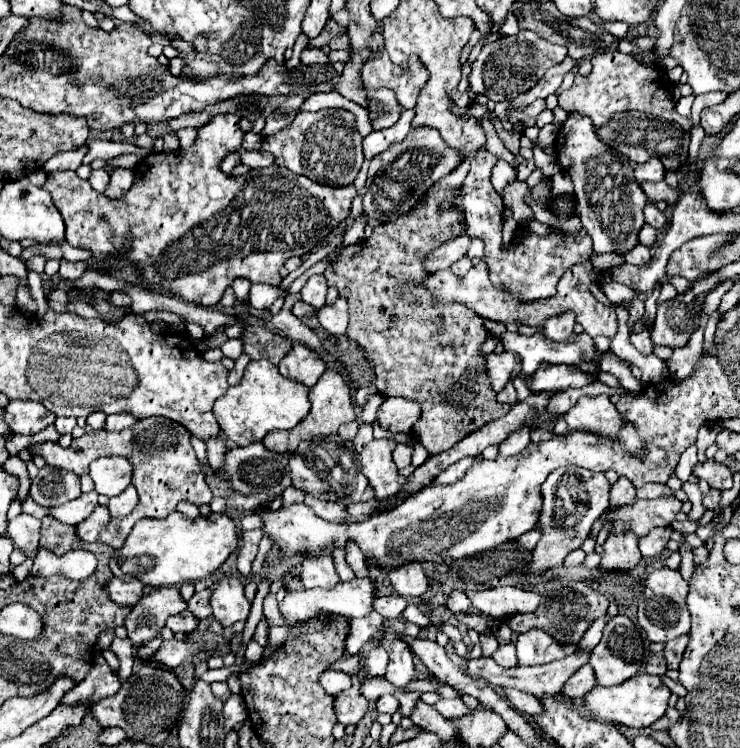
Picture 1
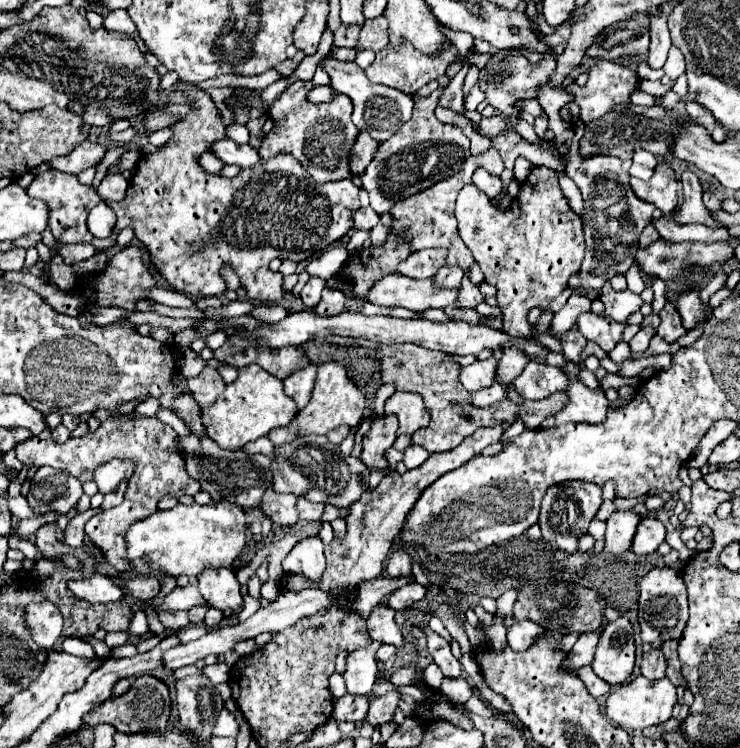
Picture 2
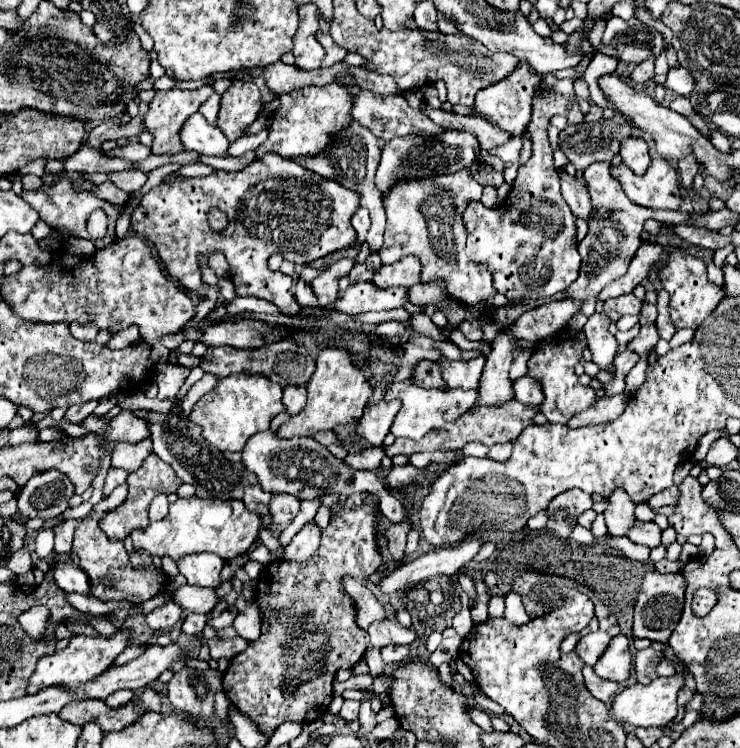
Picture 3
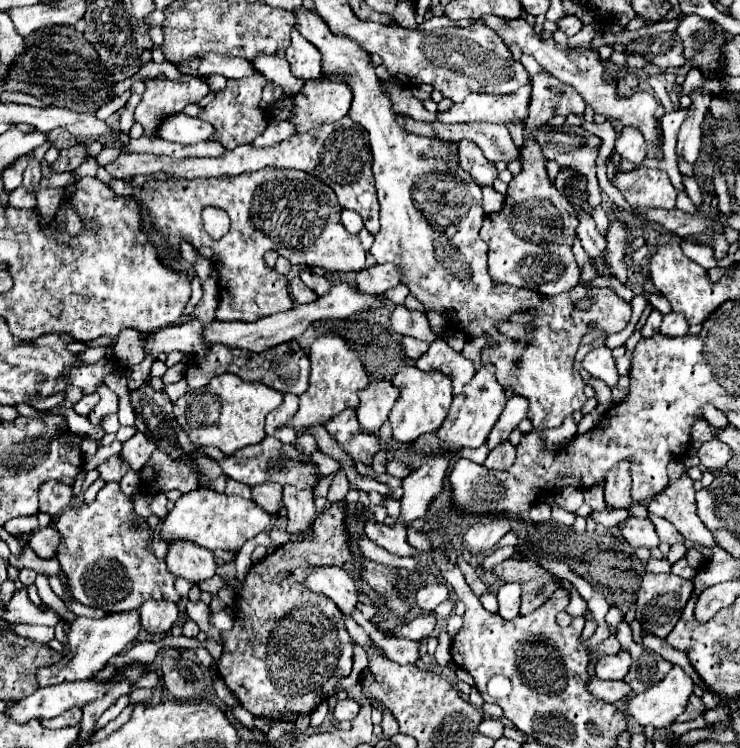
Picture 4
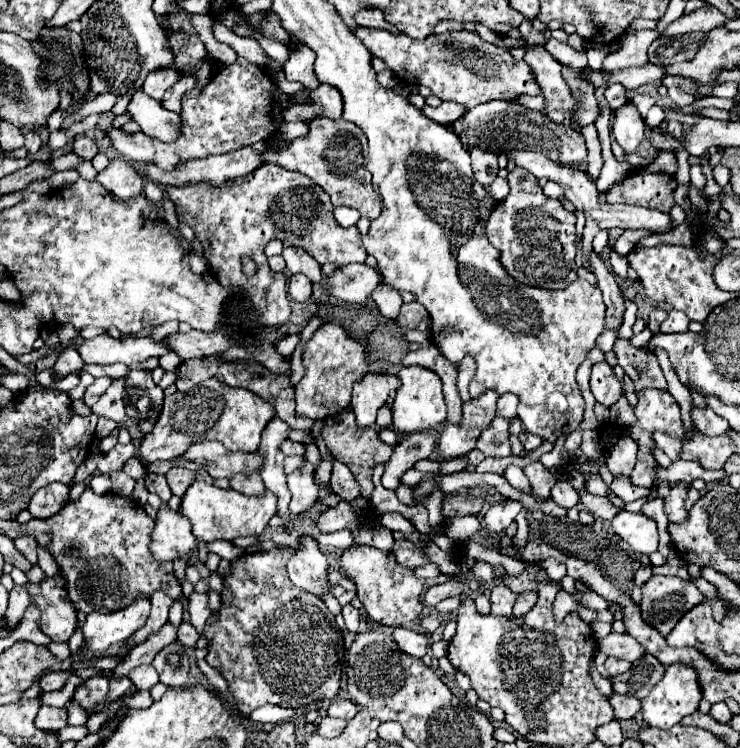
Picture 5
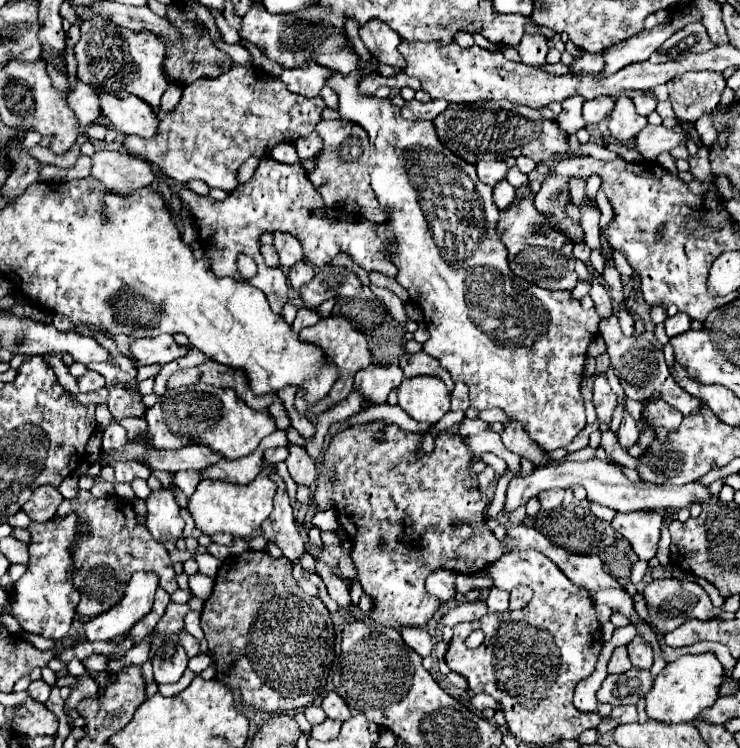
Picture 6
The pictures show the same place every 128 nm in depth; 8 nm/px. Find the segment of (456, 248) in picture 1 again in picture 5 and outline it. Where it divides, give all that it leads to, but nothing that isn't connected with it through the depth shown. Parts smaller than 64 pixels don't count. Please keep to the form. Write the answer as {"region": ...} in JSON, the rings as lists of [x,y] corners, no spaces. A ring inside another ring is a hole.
{"region":[[[348,264],[326,280],[326,288],[340,300],[364,302],[380,286],[380,272],[368,264]]]}

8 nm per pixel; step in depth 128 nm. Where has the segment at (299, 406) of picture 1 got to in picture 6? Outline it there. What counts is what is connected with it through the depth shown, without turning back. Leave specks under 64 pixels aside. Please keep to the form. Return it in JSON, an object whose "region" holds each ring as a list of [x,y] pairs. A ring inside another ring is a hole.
{"region":[[[192,384],[176,390],[166,390],[158,404],[146,412],[148,430],[146,436],[154,448],[180,448],[180,444],[200,442],[214,452],[220,452],[228,460],[238,460],[252,454],[260,440],[276,430],[274,418],[268,410],[252,410],[236,392],[228,388],[216,388],[208,384]],[[206,414],[206,422],[202,420]]]}

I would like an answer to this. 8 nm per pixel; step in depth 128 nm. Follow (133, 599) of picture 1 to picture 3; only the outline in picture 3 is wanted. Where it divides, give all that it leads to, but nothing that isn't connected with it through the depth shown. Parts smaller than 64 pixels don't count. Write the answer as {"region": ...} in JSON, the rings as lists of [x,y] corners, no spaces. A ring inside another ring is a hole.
{"region":[[[58,562],[56,564],[54,580],[66,592],[78,592],[78,594],[90,596],[92,584],[88,580],[88,574],[84,574],[84,570],[80,570],[78,566],[74,566],[70,562]]]}

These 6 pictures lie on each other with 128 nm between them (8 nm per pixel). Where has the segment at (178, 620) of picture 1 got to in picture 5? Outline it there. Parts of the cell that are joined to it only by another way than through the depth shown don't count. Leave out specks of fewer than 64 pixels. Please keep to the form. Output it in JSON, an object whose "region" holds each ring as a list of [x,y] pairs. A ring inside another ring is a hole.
{"region":[[[154,592],[150,596],[150,602],[152,602],[150,616],[148,616],[146,624],[132,636],[134,642],[144,642],[150,634],[158,632],[168,622],[168,612],[170,612],[170,606],[174,604],[174,600],[168,598],[164,592]]]}

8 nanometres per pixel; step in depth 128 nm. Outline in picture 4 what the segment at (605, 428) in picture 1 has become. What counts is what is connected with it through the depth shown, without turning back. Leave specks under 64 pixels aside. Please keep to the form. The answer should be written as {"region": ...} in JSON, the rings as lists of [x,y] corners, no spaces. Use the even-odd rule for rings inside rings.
{"region":[[[300,8],[296,14],[296,28],[300,28],[300,34],[310,40],[322,54],[322,72],[324,74],[348,74],[348,84],[354,90],[354,102],[350,108],[350,118],[362,124],[370,134],[370,148],[372,148],[372,172],[376,178],[376,190],[378,190],[378,202],[380,202],[380,232],[374,238],[370,254],[376,258],[378,264],[392,262],[400,268],[404,268],[404,284],[410,288],[412,296],[416,296],[428,310],[454,310],[456,312],[456,328],[460,322],[460,330],[466,332],[470,338],[476,338],[480,334],[488,334],[488,344],[482,350],[482,364],[494,364],[496,366],[496,378],[506,388],[512,386],[516,394],[526,396],[530,400],[528,418],[532,420],[534,428],[554,428],[560,426],[562,420],[576,410],[584,406],[588,400],[584,394],[584,380],[580,374],[574,372],[574,354],[580,348],[580,342],[586,334],[586,328],[590,322],[596,324],[596,328],[602,328],[606,334],[620,332],[632,316],[632,306],[624,298],[620,298],[614,290],[602,288],[586,292],[580,284],[568,292],[562,292],[558,296],[542,296],[532,290],[516,290],[508,286],[496,286],[488,276],[488,244],[480,240],[478,230],[484,220],[482,210],[482,188],[476,186],[476,182],[454,162],[444,162],[442,156],[448,154],[448,142],[432,140],[432,138],[420,138],[414,134],[408,134],[398,128],[394,122],[394,108],[392,102],[382,88],[382,82],[378,80],[374,72],[374,64],[370,62],[368,54],[350,38],[332,34],[326,28],[326,22],[312,10]],[[424,156],[424,158],[422,158]],[[594,296],[596,302],[592,308],[578,312],[574,310],[574,304],[582,298]],[[526,322],[536,322],[536,330],[532,334],[524,332]],[[492,342],[498,342],[500,346],[494,350],[490,348]]]}

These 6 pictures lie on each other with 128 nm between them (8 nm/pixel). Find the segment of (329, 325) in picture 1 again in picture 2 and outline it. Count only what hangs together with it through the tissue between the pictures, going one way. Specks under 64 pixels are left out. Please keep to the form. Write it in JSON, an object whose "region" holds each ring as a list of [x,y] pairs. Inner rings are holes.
{"region":[[[324,290],[316,312],[320,316],[336,316],[344,310],[344,294],[340,290]]]}

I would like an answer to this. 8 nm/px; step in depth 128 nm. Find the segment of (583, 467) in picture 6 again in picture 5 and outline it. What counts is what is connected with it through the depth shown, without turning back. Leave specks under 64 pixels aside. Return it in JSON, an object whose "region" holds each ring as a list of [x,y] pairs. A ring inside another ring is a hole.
{"region":[[[504,500],[500,504],[494,504],[482,518],[486,534],[488,536],[498,536],[502,534],[518,516],[522,510],[522,504],[518,500]]]}

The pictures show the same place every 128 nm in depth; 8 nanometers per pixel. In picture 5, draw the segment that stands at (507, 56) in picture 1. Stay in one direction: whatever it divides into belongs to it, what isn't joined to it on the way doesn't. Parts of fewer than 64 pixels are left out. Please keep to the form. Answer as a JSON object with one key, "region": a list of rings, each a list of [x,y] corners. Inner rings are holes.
{"region":[[[518,96],[518,100],[514,100],[514,102],[530,108],[530,110],[540,110],[540,108],[544,108],[544,98],[542,98],[542,96]],[[442,102],[438,108],[432,108],[432,106],[424,106],[422,114],[438,124],[444,124],[444,126],[450,126],[452,122],[460,120],[464,116],[466,108],[462,104],[456,104],[456,102]]]}

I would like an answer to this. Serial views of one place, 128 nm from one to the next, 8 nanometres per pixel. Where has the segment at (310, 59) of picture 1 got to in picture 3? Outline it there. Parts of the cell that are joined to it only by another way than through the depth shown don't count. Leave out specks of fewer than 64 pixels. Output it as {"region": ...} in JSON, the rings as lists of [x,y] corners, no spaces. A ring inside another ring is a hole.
{"region":[[[342,72],[340,76],[336,76],[336,84],[346,86],[352,94],[354,94],[354,104],[352,104],[352,118],[358,124],[364,124],[376,138],[388,142],[394,136],[404,136],[404,134],[440,134],[442,128],[438,128],[426,114],[414,110],[408,106],[406,98],[394,94],[394,96],[376,96],[370,90],[364,90],[356,84],[354,76],[350,72]]]}

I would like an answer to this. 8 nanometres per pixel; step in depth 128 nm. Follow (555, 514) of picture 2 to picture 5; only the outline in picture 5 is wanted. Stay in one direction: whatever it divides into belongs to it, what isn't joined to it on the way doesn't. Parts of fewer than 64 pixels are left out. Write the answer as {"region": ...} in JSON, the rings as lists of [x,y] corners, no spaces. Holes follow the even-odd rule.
{"region":[[[558,480],[556,486],[552,488],[552,500],[554,500],[556,504],[564,506],[564,508],[572,508],[572,506],[576,506],[576,504],[580,502],[580,496],[578,496],[578,492],[572,488],[570,482]]]}

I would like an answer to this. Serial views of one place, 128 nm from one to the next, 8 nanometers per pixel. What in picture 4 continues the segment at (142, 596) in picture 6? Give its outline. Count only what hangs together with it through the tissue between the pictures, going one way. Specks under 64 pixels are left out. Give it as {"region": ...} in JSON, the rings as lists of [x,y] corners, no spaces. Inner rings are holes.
{"region":[[[37,574],[35,584],[42,602],[58,613],[61,618],[64,618],[64,622],[68,624],[70,652],[74,652],[74,654],[64,656],[60,662],[56,662],[56,664],[52,664],[52,666],[40,668],[40,672],[38,672],[38,684],[40,684],[40,686],[60,684],[60,682],[64,682],[64,680],[94,678],[94,676],[108,664],[108,660],[110,660],[112,656],[120,654],[120,652],[122,652],[130,642],[134,642],[134,638],[138,636],[138,630],[140,630],[140,612],[138,612],[138,610],[112,614],[112,616],[102,618],[102,620],[82,618],[82,616],[76,616],[76,614],[54,594],[45,575]]]}

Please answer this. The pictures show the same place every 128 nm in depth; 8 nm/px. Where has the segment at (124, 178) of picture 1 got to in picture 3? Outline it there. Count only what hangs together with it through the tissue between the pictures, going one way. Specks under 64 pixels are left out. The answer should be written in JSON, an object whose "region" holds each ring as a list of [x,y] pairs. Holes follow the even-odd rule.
{"region":[[[102,182],[102,184],[98,184],[98,186],[96,186],[96,190],[94,190],[94,194],[96,194],[98,198],[108,200],[108,202],[118,204],[118,206],[126,204],[126,202],[128,202],[128,198],[130,198],[130,194],[128,194],[128,192],[124,192],[124,190],[120,190],[114,182]]]}

